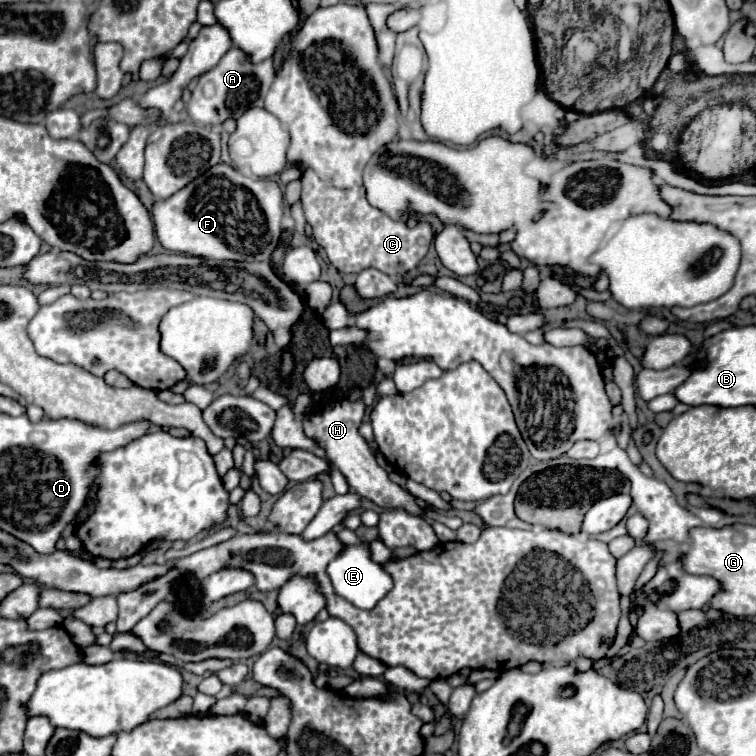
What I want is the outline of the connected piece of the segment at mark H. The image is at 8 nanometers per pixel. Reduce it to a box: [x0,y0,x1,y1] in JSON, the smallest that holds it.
[302,400,424,514]

